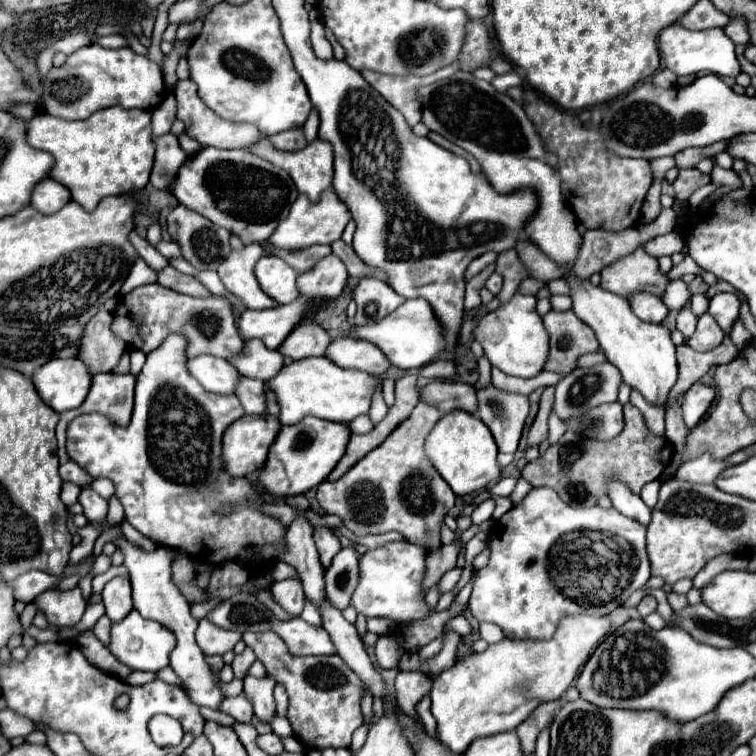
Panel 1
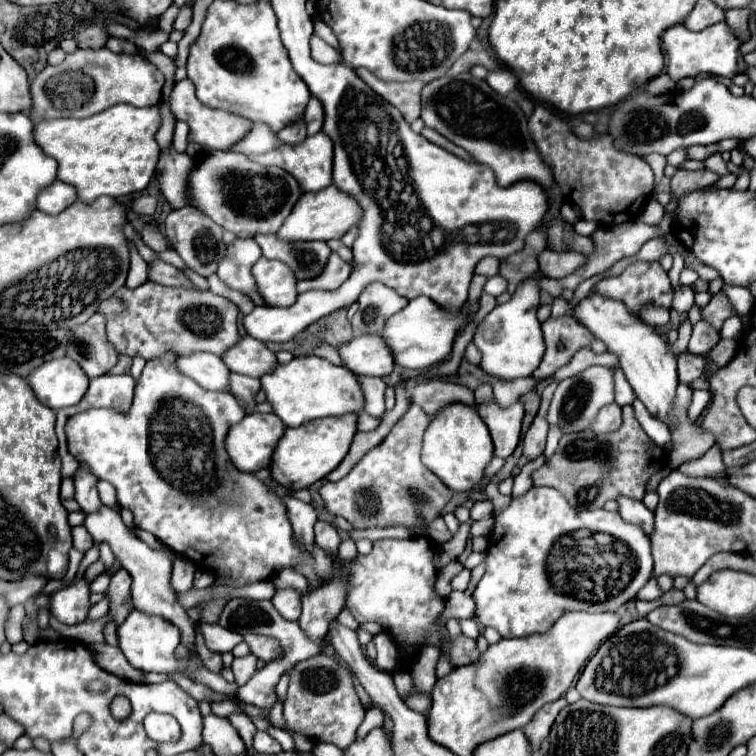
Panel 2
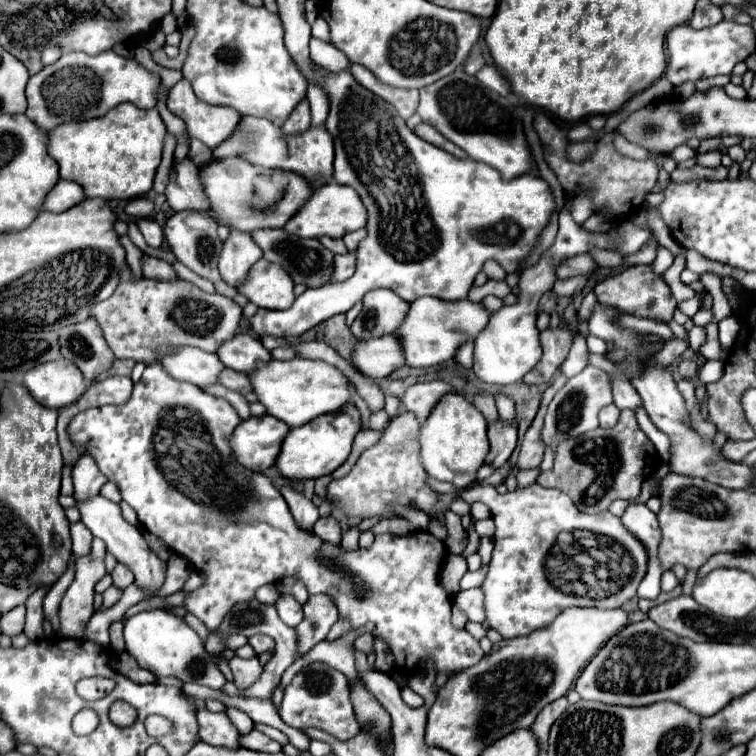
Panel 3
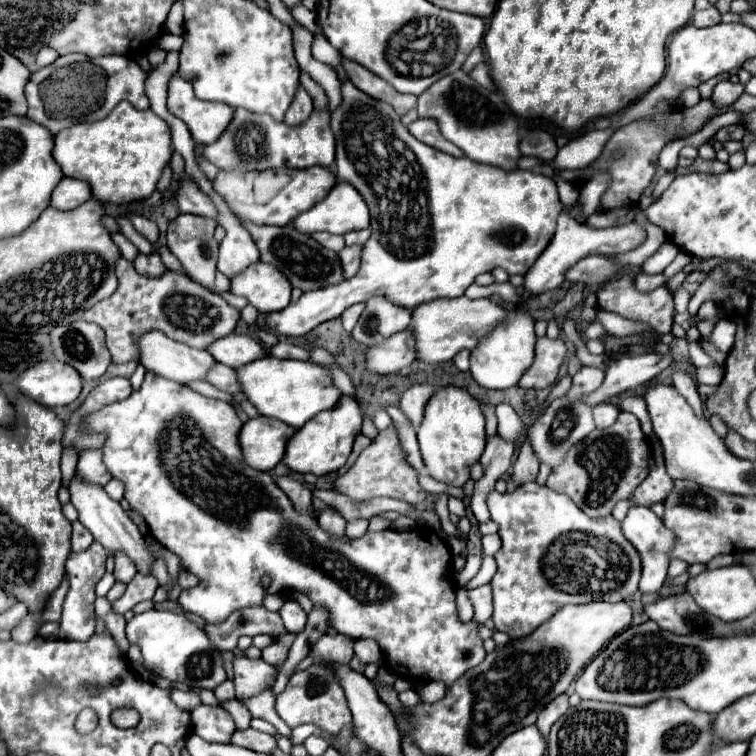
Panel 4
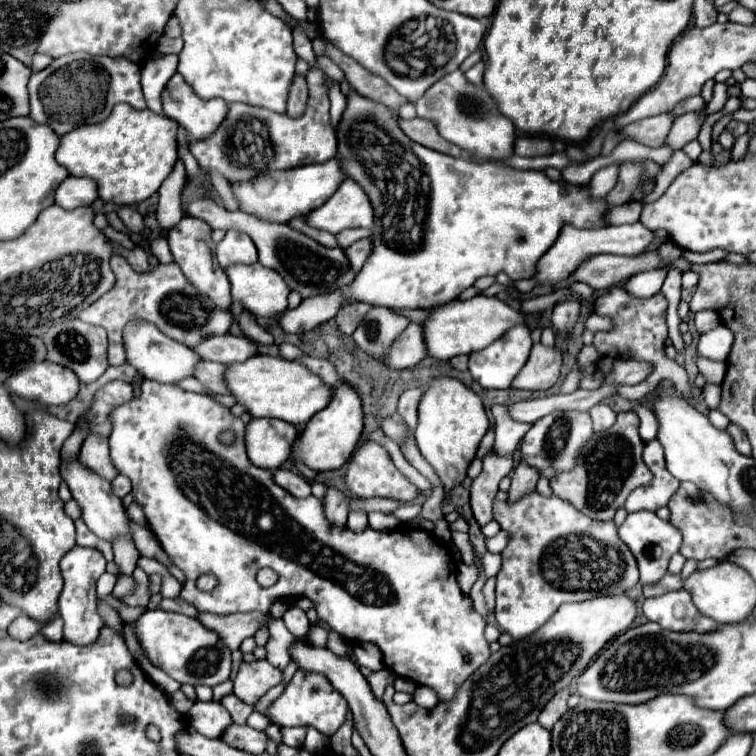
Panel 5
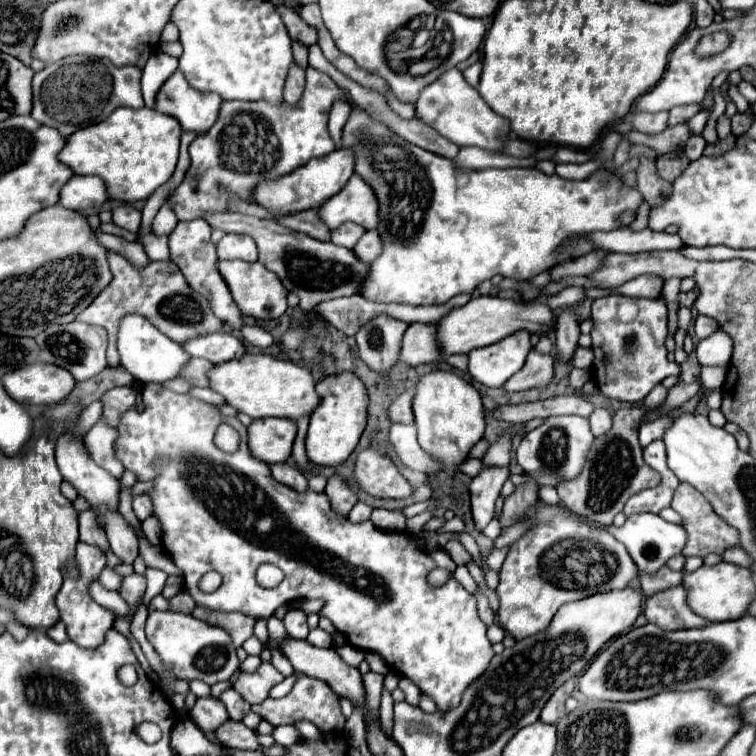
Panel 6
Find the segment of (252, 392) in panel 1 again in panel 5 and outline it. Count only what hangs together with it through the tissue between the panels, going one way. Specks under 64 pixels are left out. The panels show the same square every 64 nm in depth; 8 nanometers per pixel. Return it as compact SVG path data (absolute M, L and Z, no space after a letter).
M200 360L200 364L194 370L194 378L212 392L218 392L218 394L228 392L226 384L224 384L224 366L218 362Z

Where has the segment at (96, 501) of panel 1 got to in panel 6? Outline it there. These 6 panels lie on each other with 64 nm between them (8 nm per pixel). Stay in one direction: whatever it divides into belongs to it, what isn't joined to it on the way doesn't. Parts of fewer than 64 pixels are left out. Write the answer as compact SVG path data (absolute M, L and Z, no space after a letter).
M104 416L88 430L86 434L86 448L92 454L94 462L98 466L102 466L104 470L108 470L112 476L120 478L124 472L122 462L116 458L116 438L118 438L118 430L108 426Z

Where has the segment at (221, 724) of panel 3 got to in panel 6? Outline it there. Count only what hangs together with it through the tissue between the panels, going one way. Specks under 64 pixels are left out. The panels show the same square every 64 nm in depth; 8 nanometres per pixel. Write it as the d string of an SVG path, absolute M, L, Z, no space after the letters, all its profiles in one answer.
M208 696L208 698L198 698L196 700L196 704L190 712L190 718L194 720L194 724L200 730L210 730L212 732L228 720L228 712L218 698Z

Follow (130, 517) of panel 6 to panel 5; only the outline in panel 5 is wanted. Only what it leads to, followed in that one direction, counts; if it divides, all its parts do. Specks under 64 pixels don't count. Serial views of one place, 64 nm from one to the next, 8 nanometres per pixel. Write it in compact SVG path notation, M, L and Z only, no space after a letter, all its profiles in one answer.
M127 509L125 511L128 517L128 524L132 526L132 534L134 534L134 542L136 542L138 550L140 550L140 554L142 554L142 556L148 556L148 558L154 558L154 560L158 560L158 562L162 562L162 564L170 564L170 558L168 558L168 554L166 554L166 552L162 550L162 546L158 544L158 540L156 540L156 538L152 536L152 534L144 534L144 532L148 532L148 528L146 528L146 526L140 526L140 524L136 524L136 522L134 522L134 520L132 520L132 518L130 518L130 516L128 515Z

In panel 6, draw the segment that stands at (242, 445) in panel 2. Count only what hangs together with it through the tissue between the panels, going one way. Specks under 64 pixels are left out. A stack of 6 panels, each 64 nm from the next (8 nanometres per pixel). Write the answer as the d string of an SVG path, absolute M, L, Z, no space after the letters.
M262 418L248 428L248 446L252 454L266 462L286 462L296 440L296 422L290 418Z

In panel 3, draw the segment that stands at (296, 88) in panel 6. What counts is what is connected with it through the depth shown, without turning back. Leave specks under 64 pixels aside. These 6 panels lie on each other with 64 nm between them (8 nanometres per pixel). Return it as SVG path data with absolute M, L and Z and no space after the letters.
M304 98L302 102L298 102L296 110L292 110L292 114L288 116L288 120L284 122L282 130L286 134L296 134L296 132L304 132L310 128L310 104Z

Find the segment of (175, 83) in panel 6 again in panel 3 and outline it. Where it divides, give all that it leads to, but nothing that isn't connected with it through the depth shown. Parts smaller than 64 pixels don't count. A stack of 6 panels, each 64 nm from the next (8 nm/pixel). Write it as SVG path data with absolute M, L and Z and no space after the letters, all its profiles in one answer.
M180 80L168 90L168 110L186 122L190 138L204 142L208 148L224 142L240 122L236 110L200 102L188 80Z

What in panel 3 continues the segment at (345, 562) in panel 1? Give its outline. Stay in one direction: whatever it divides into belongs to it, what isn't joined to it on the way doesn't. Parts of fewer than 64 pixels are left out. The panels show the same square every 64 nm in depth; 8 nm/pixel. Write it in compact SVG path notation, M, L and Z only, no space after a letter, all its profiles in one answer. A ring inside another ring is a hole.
M352 526L352 528L348 528L348 530L344 532L340 544L342 544L346 550L356 550L356 548L358 548L358 538L360 538L360 530L358 530L358 526ZM310 596L304 604L304 620L296 628L298 634L298 656L308 654L308 650L326 638L332 624L338 620L338 610L328 596Z

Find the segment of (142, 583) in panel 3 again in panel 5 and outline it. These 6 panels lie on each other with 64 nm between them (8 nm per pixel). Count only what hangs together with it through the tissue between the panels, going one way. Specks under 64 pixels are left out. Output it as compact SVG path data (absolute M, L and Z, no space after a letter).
M74 456L70 460L62 458L60 474L62 474L62 480L68 484L74 500L82 506L82 520L88 524L88 528L94 534L98 534L104 540L112 540L118 534L130 534L122 500L112 492L112 482L98 478L98 474L94 470L88 470L88 466L84 466L78 456Z

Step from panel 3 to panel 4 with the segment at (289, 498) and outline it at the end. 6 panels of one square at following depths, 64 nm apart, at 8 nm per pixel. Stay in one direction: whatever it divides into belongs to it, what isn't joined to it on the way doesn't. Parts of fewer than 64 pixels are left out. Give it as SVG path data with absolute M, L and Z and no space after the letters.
M280 476L276 480L276 484L288 494L288 498L292 500L292 504L298 510L306 510L308 504L312 502L312 492L310 492L310 488L304 482L300 482L300 480L292 478L292 476Z

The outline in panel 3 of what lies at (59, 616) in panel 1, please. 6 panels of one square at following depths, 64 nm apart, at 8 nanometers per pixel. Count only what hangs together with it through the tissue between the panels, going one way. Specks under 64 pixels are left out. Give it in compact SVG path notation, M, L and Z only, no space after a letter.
M94 540L92 550L86 556L74 560L76 576L60 604L60 636L82 638L84 628L94 614L94 586L106 574L104 568L106 548L104 542Z

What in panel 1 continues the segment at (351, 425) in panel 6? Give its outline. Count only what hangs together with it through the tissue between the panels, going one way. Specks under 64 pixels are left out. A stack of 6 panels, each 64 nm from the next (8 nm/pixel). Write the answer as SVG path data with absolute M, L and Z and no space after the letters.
M304 418L304 422L298 422L298 426L282 426L268 452L268 460L260 470L260 484L272 496L302 494L326 480L326 476L344 456L348 440L348 426L336 426L336 422L320 422L320 418Z

